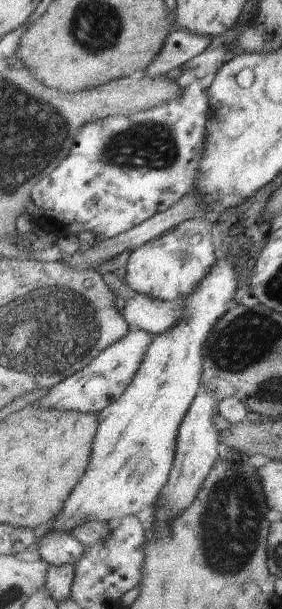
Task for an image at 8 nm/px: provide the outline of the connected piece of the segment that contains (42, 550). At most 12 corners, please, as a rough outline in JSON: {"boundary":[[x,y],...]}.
{"boundary":[[51,530],[37,542],[51,565],[76,564],[86,546],[73,534]]}

